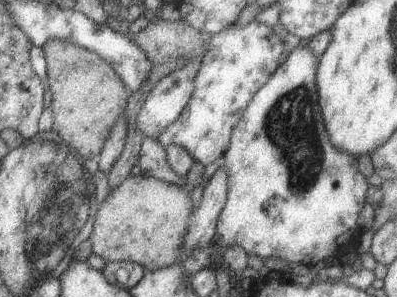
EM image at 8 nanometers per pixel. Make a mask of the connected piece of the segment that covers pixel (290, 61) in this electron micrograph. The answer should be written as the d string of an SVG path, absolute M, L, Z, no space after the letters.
M308 45L305 47L300 46L290 51L283 63L272 73L270 79L254 93L252 99L250 99L250 103L248 103L248 107L242 111L238 123L232 128L228 149L226 149L222 157L227 177L226 199L216 218L214 235L212 235L211 242L219 250L236 246L244 249L247 254L258 255L262 259L265 257L279 257L286 260L287 263L301 263L310 267L316 262L322 261L325 257L339 258L345 253L345 249L356 247L360 234L356 219L358 219L358 213L360 213L362 207L368 202L368 198L366 197L368 181L358 172L356 158L348 155L348 153L342 153L342 151L334 149L328 139L317 98L316 68L318 58L310 51Z

